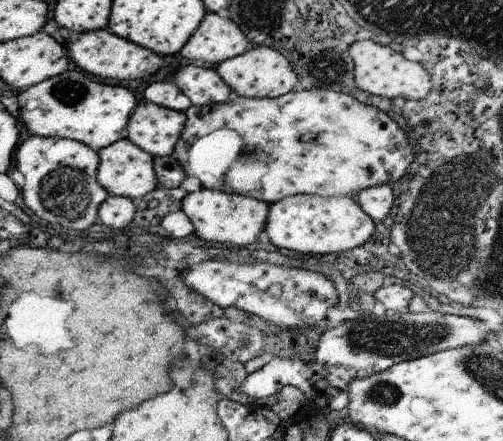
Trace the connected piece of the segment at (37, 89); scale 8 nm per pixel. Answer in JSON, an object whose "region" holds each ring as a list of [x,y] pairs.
{"region":[[[76,67],[36,83],[30,89],[24,89],[19,92],[17,97],[20,111],[19,117],[32,134],[39,137],[72,139],[87,144],[97,152],[117,140],[127,138],[127,124],[136,106],[136,98],[128,88],[108,81],[102,84],[102,80],[93,78]]]}

